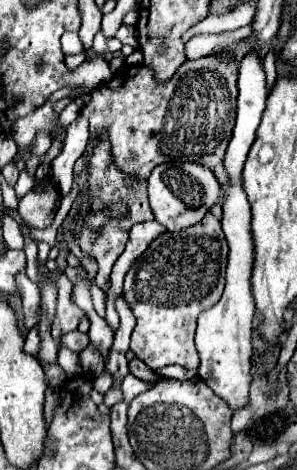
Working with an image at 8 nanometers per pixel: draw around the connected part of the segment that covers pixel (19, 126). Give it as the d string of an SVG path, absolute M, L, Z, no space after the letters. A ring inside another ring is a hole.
M44 103L36 113L30 113L28 117L18 117L16 119L16 125L12 125L12 137L14 137L20 153L24 155L26 169L28 169L28 173L32 177L36 173L36 167L40 163L50 163L62 151L62 145L64 145L62 131L58 129L58 141L52 141L50 151L46 155L42 155L42 157L32 157L32 151L30 151L32 141L34 141L36 133L48 125L50 119L52 119L52 107L48 103Z

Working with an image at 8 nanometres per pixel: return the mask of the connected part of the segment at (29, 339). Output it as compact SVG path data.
M30 329L30 333L26 335L26 341L24 341L24 351L28 351L30 355L38 357L38 351L40 351L40 337L38 337L38 329Z

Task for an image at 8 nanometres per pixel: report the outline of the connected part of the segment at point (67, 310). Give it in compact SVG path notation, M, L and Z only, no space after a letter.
M54 273L52 275L54 285L58 289L58 297L56 297L56 317L52 323L52 337L56 341L60 341L62 335L76 331L78 323L86 317L86 313L82 309L78 309L72 301L73 284L64 273Z

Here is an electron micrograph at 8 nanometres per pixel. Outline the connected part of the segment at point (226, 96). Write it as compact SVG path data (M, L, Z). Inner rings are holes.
M214 55L202 57L198 61L186 61L166 85L158 83L148 67L126 65L118 75L92 91L92 101L80 113L90 119L90 133L94 135L90 139L91 144L97 142L102 129L108 129L108 139L112 143L112 155L116 165L122 171L136 175L138 179L146 179L150 171L160 163L178 161L182 153L182 161L196 161L210 167L218 177L220 185L228 185L228 173L224 173L224 153L236 123L236 79L238 65Z

